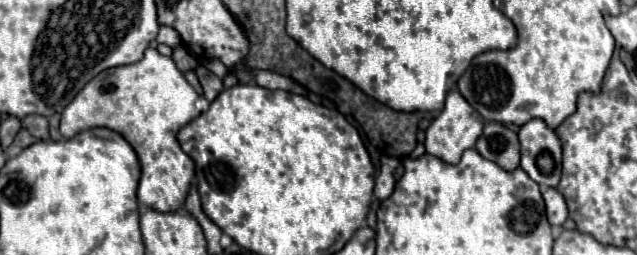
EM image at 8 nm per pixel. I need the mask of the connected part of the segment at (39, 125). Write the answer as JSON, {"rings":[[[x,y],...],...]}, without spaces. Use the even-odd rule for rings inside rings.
{"rings":[[[36,114],[26,116],[26,118],[22,120],[22,126],[24,126],[34,138],[38,138],[38,140],[50,140],[48,120],[46,120],[44,116],[36,116]]]}

